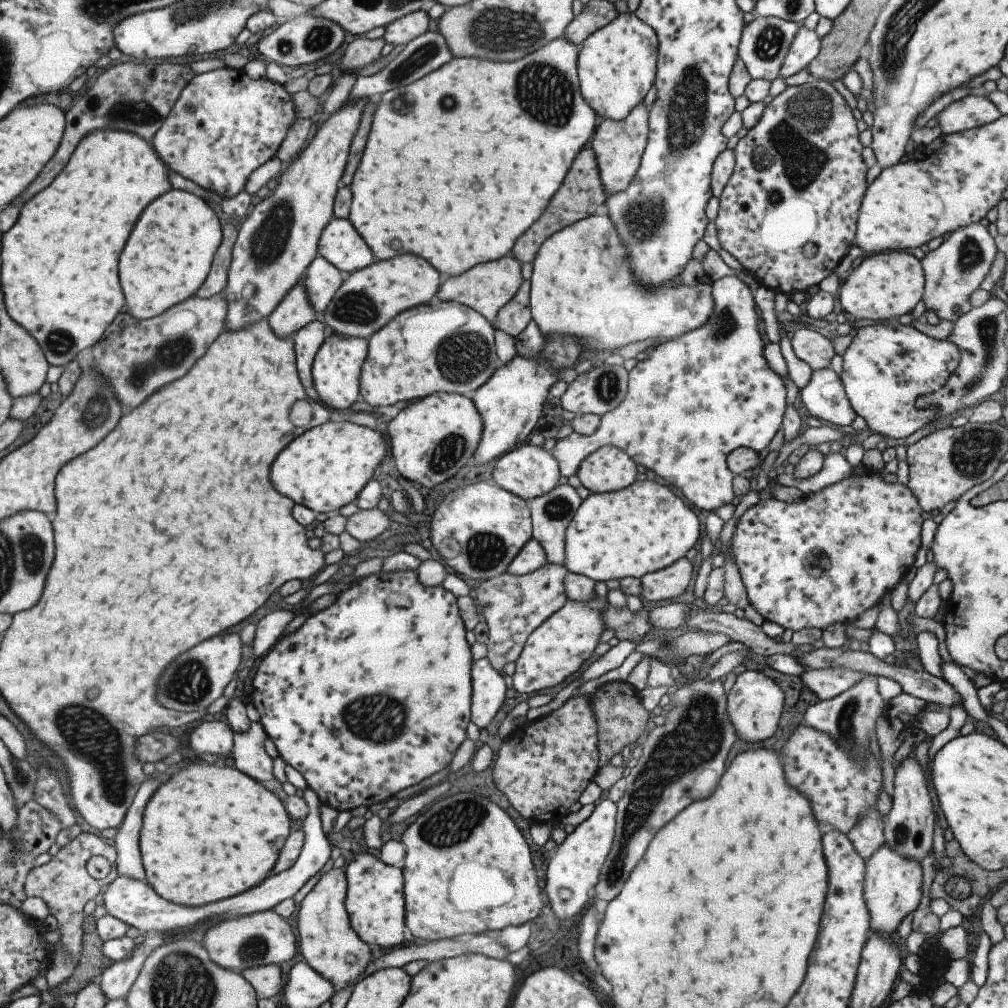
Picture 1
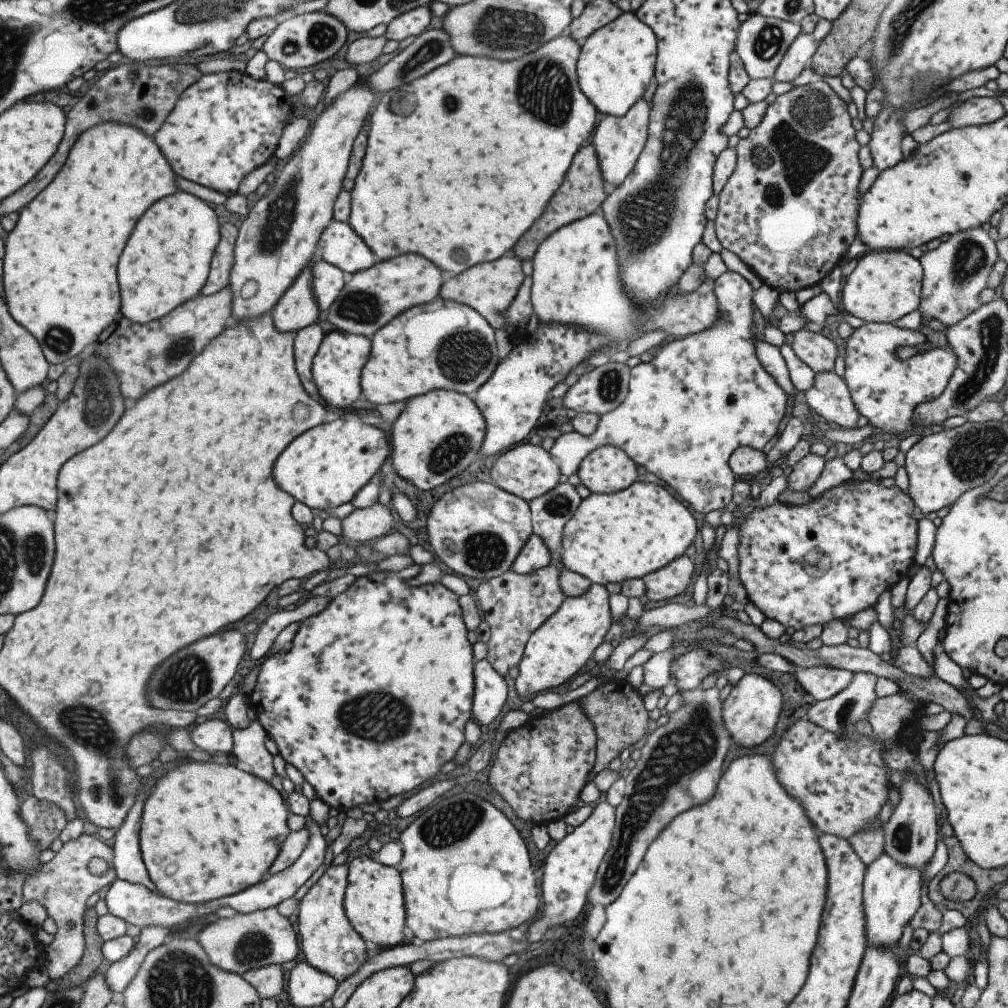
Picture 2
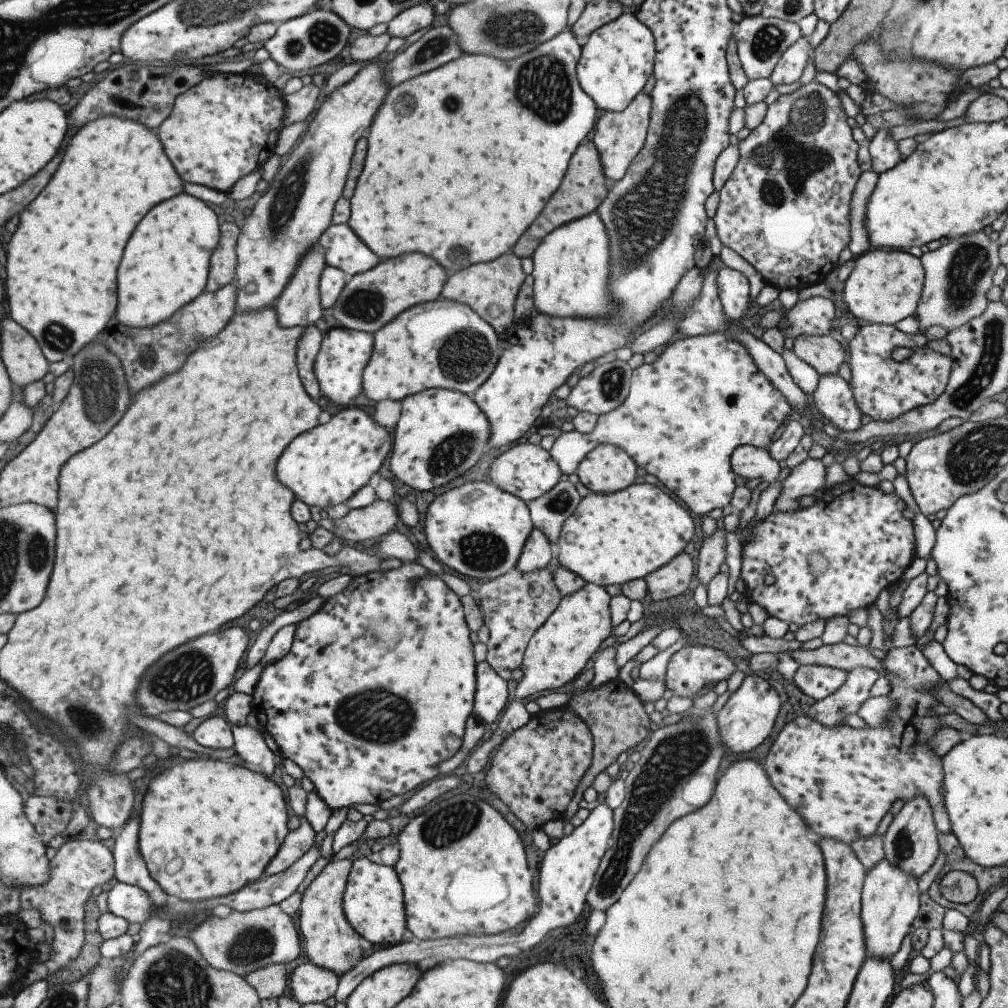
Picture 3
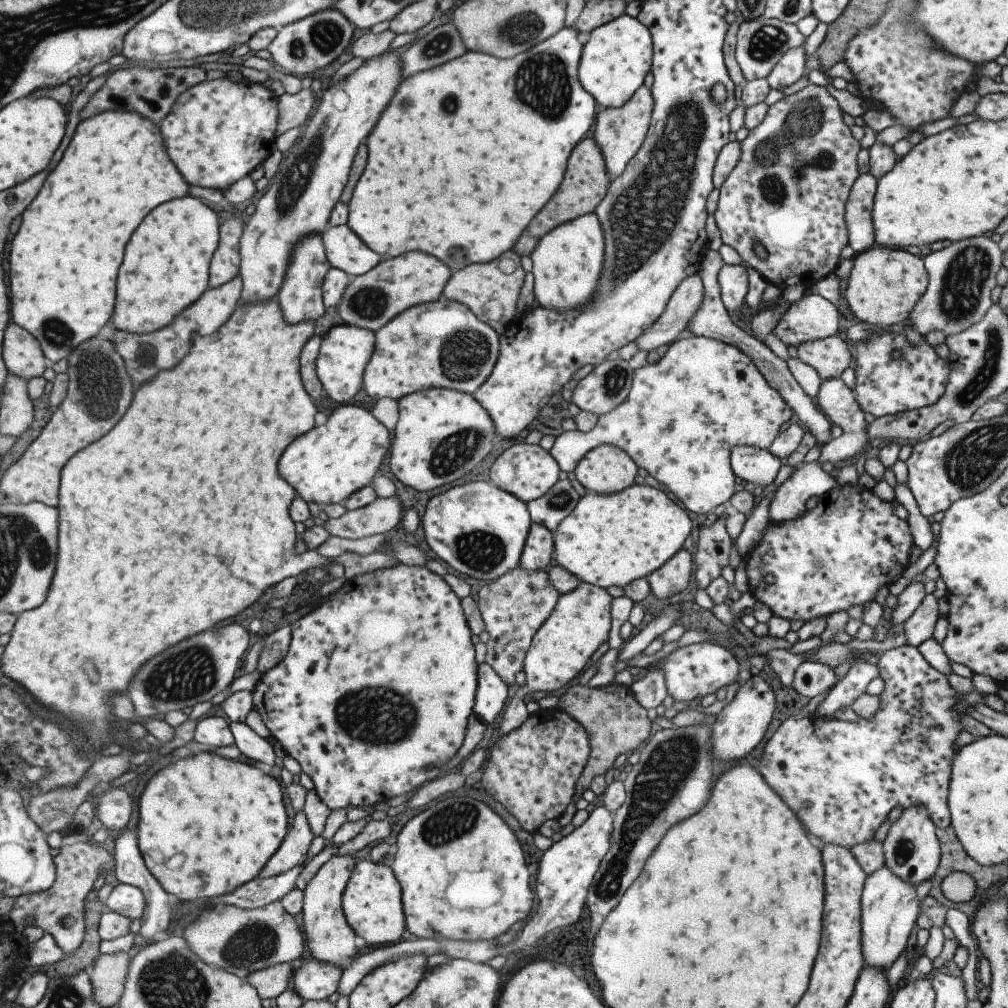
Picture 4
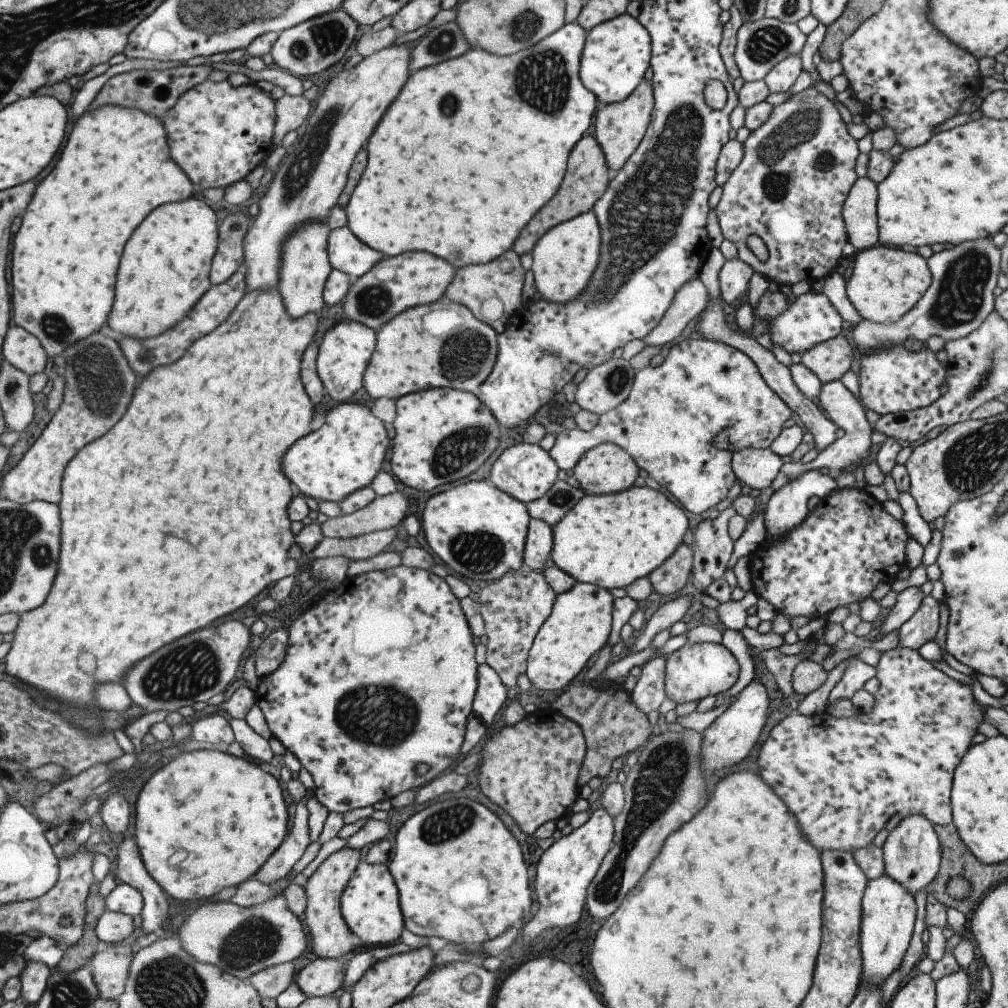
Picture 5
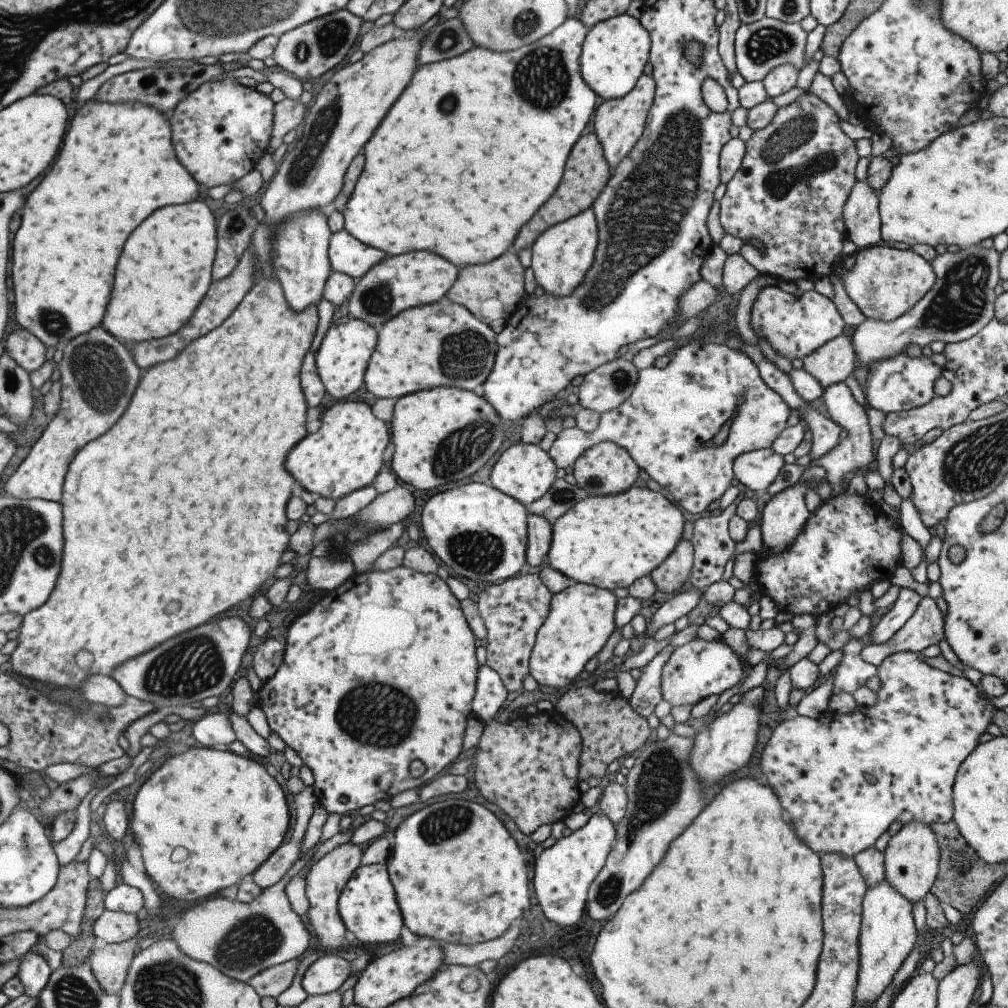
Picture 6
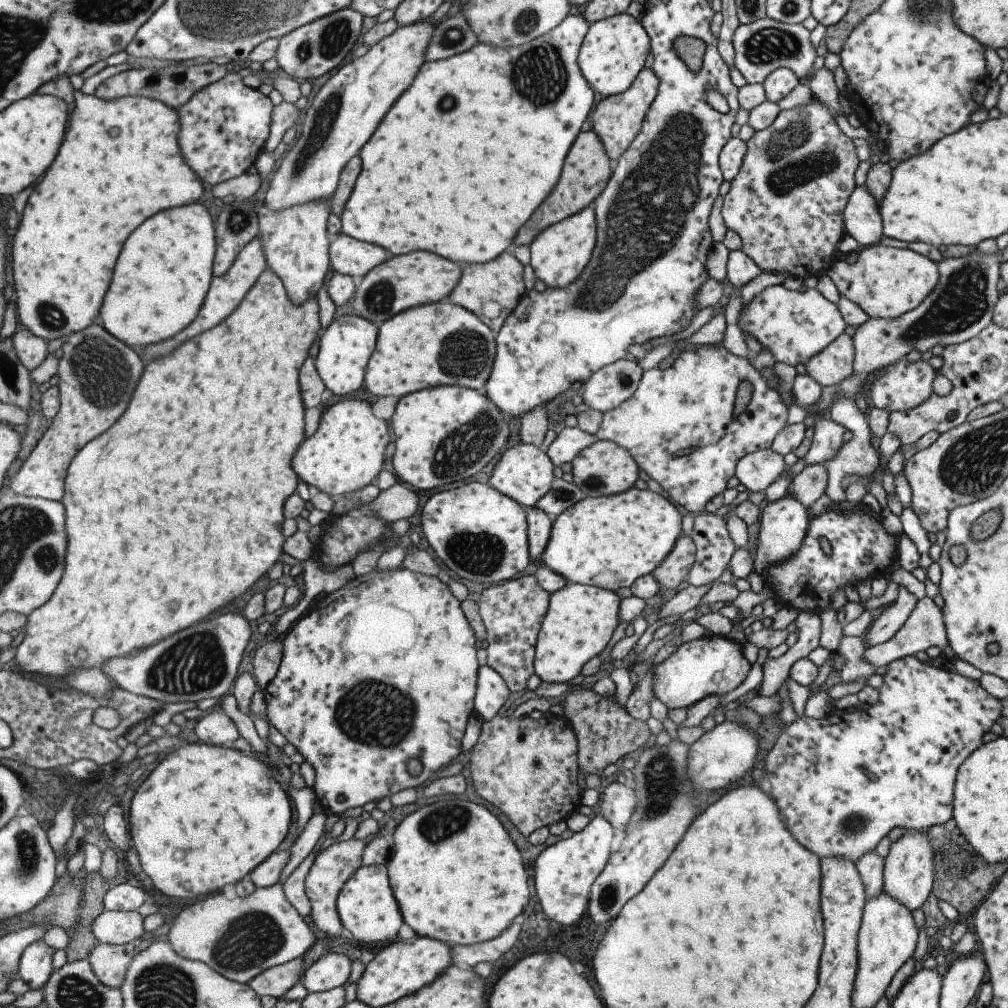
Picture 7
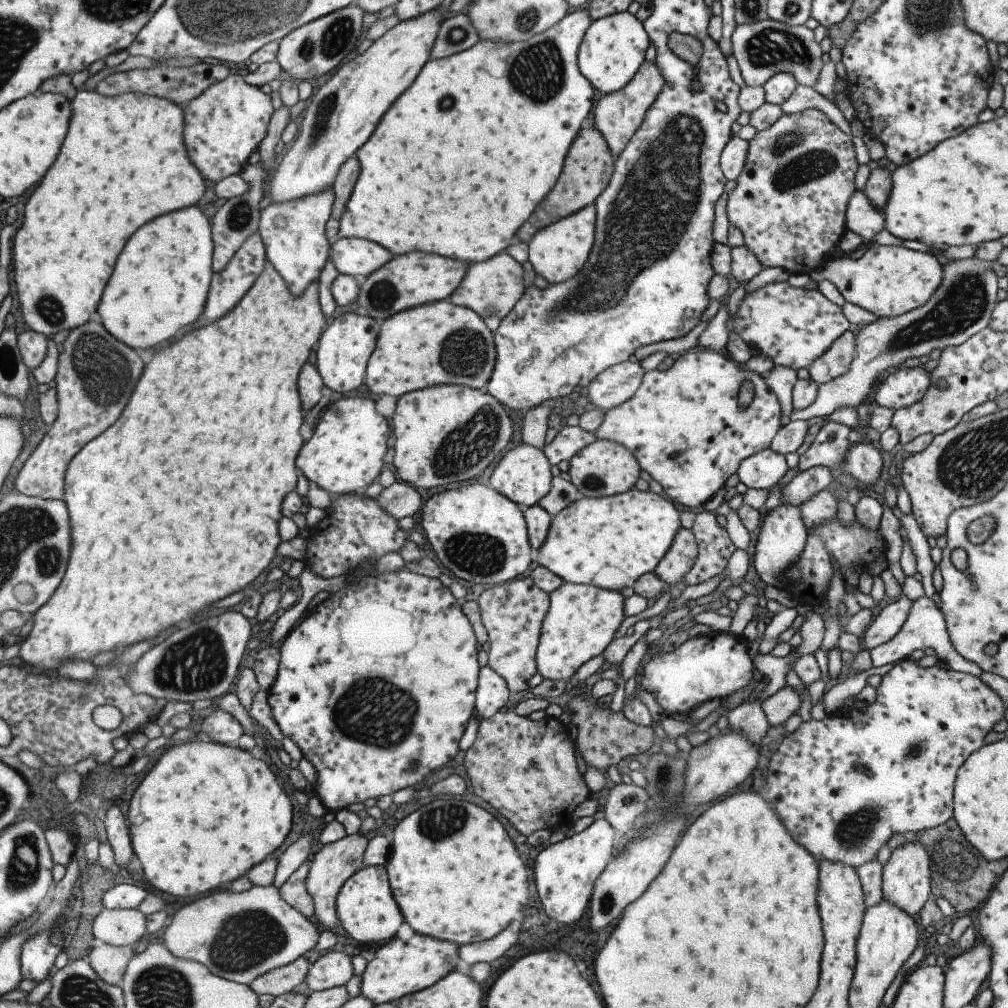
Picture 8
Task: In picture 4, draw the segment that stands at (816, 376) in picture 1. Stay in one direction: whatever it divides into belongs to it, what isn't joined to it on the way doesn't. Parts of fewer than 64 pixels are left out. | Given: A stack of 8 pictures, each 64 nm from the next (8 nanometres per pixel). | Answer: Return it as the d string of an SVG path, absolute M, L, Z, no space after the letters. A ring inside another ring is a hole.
M839 378L825 379L819 385L815 402L817 402L819 410L826 416L830 424L837 425L842 430L841 436L819 446L821 454L817 458L817 464L821 465L823 462L831 462L834 465L835 462L847 460L853 454L857 454L859 450L863 450L863 446L866 446L868 442L866 433L866 426L868 424L863 419L864 412L855 400L854 391L845 387L845 384Z

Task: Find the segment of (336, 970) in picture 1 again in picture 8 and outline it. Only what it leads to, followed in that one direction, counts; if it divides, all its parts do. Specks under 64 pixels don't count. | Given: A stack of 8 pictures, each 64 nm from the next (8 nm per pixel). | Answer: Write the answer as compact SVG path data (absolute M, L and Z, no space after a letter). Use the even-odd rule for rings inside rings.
M360 833L345 835L335 842L322 845L310 861L308 873L304 882L307 894L311 896L314 904L314 914L318 922L323 924L325 930L338 926L335 912L336 896L342 884L355 872L364 867L362 863L364 850L368 843L367 838Z

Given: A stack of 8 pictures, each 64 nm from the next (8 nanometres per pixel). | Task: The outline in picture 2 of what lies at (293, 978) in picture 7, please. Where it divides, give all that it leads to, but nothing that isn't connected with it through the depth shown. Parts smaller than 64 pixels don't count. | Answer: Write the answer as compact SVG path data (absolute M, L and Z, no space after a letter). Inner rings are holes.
M270 964L244 972L242 977L256 990L260 999L273 999L283 990L283 970L280 964Z

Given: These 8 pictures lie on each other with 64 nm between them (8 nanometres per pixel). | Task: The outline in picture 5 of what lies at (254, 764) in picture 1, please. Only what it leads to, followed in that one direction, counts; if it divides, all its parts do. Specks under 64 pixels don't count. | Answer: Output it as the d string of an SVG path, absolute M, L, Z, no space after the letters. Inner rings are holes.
M230 719L229 724L234 734L234 740L243 752L259 762L269 762L273 756L268 740L255 733L243 719Z

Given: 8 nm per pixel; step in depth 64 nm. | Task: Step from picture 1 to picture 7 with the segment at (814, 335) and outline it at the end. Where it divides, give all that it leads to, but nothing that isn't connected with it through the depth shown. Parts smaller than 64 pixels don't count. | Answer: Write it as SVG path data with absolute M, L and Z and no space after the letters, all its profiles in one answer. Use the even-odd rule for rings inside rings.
M843 331L831 344L804 364L806 374L820 387L831 386L852 371L854 347L850 338Z

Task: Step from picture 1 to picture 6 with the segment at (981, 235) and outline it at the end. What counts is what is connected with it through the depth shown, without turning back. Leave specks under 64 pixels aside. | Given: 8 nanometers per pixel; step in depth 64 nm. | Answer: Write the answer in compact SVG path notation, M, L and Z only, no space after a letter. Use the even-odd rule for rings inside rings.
M979 243L959 249L955 253L946 251L943 254L938 254L930 261L936 276L933 286L906 313L889 322L866 318L856 326L854 334L851 336L856 364L867 366L873 365L874 362L893 358L899 353L903 353L907 344L917 344L926 352L927 346L932 340L941 340L943 344L956 343L977 334L994 317L996 296L993 288L1000 280L998 275L999 259L1000 253L995 249L982 248Z

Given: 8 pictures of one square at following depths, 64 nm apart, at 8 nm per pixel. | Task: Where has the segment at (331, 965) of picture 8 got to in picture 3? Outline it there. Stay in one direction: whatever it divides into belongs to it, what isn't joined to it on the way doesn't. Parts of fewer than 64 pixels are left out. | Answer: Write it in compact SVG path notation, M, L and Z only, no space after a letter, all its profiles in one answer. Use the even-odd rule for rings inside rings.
M311 961L299 964L289 978L290 996L300 1005L322 1003L330 996L334 996L338 977L331 970L317 966Z

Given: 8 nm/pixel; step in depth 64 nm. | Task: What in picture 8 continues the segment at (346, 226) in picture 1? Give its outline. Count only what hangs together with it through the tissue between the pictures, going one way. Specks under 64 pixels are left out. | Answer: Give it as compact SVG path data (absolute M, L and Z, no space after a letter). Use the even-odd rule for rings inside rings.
M342 238L331 242L329 256L338 274L366 277L389 262L392 254L367 239Z

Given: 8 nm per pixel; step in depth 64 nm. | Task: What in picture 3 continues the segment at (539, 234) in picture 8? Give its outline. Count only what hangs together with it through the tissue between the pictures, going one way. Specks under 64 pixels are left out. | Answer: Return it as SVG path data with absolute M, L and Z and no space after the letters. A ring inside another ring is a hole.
M596 212L551 230L539 242L532 259L532 303L539 314L553 318L611 318L615 302L609 296L609 238Z

